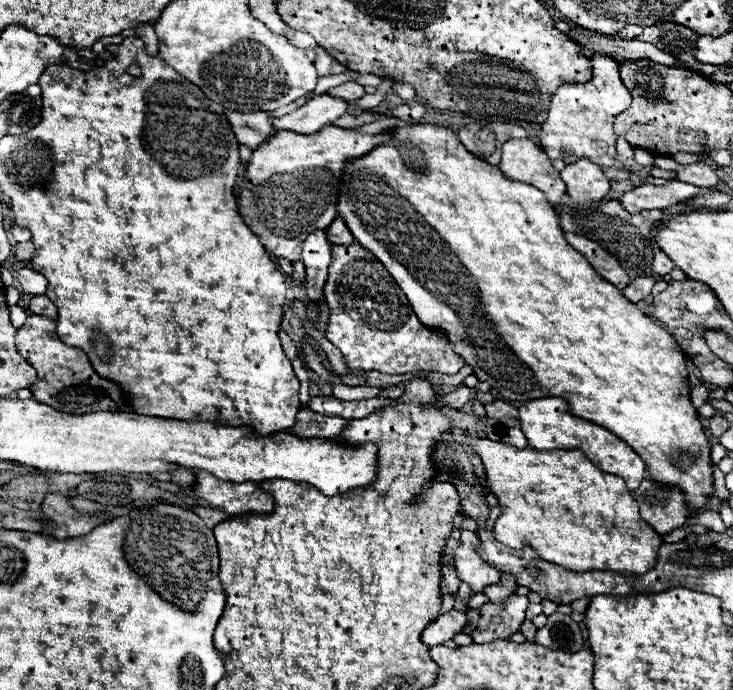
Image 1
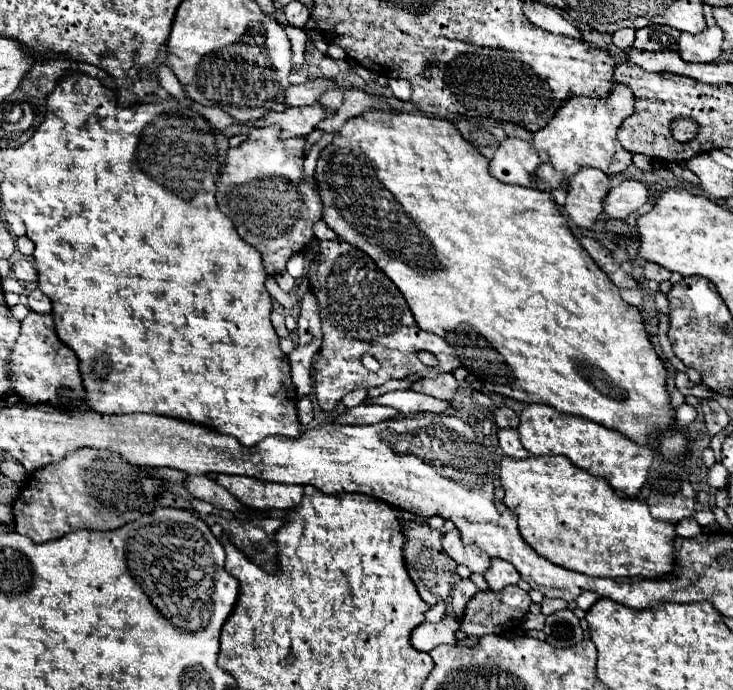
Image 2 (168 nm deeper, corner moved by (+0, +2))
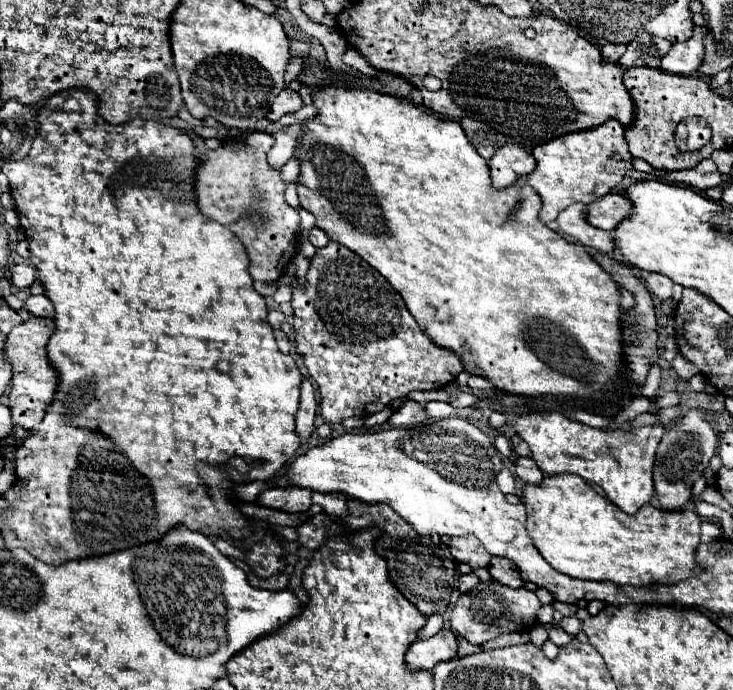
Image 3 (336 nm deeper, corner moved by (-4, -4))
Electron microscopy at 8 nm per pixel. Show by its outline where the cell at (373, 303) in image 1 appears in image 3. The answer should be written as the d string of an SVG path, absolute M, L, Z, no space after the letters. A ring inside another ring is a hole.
M330 242L316 250L310 258L310 270L306 274L306 288L300 282L292 284L292 308L294 308L294 344L296 354L304 358L308 374L318 384L320 414L328 424L340 424L350 416L370 416L398 398L404 398L414 390L436 390L454 382L464 370L460 358L438 344L434 344L416 324L408 312L402 296L388 284L388 280L376 272L358 254Z

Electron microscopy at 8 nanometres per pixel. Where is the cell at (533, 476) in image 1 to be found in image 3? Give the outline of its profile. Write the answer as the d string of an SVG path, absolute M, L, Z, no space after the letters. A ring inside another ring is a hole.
M544 476L540 486L526 484L522 504L528 508L528 534L542 558L558 572L582 580L656 586L676 584L702 568L696 562L702 518L692 508L662 510L646 504L636 516L620 512L580 476Z

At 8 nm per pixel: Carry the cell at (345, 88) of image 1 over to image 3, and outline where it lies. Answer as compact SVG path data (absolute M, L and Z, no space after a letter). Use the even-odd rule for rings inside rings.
M286 88L286 90L282 90L282 92L278 94L278 98L272 102L270 112L268 112L268 118L270 118L270 120L280 120L284 114L296 112L296 110L300 110L300 108L302 108L302 100L300 100L298 92Z

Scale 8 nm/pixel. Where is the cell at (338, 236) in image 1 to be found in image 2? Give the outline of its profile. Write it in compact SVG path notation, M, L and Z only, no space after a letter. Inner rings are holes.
M324 220L314 224L314 236L318 240L334 240L334 238L338 238L338 234L332 228L328 228L328 224Z

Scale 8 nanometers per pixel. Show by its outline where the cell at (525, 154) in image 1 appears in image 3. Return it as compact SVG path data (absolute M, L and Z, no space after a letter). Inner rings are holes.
M506 144L496 150L488 162L494 188L502 190L512 186L520 176L530 174L536 168L536 160L530 152L516 144Z

